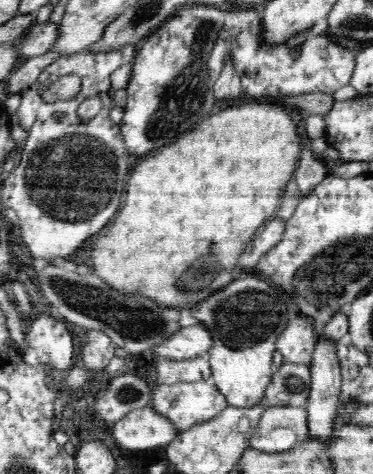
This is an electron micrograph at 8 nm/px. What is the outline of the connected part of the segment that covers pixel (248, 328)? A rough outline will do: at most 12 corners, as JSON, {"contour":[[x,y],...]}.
{"contour":[[254,271],[190,308],[229,406],[263,402],[283,290]]}

